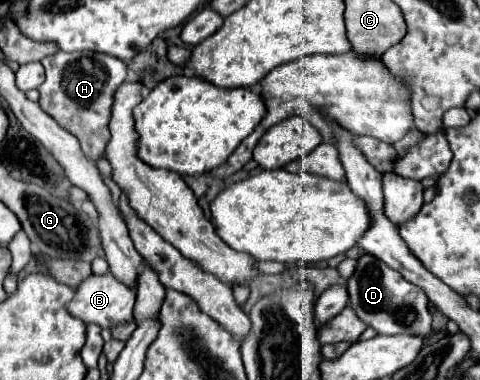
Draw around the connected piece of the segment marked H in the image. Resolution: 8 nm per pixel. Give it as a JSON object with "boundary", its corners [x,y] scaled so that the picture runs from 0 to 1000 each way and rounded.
{"boundary":[[[123,137],[85,158],[94,179],[94,216],[81,226],[81,274],[160,368],[185,421],[219,416],[219,379],[227,374],[227,305],[235,247],[265,211],[265,174],[256,158],[210,137]]]}

